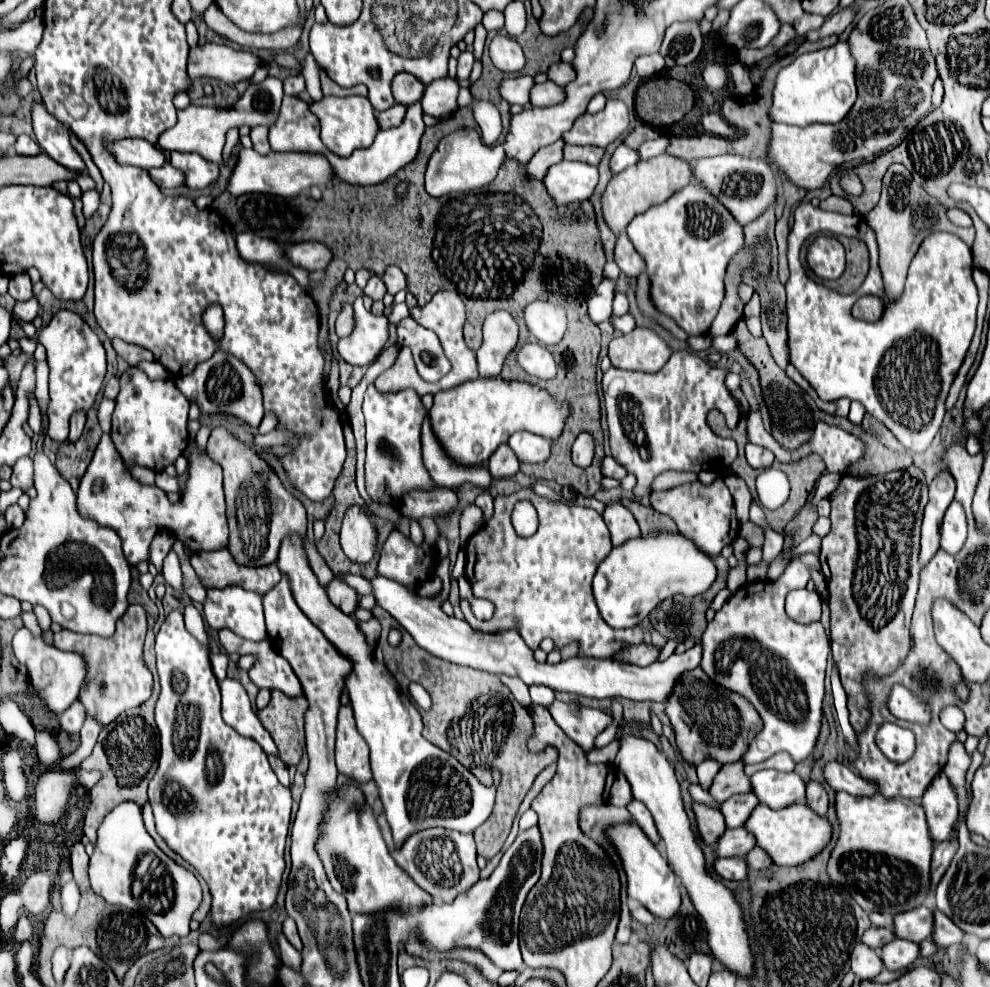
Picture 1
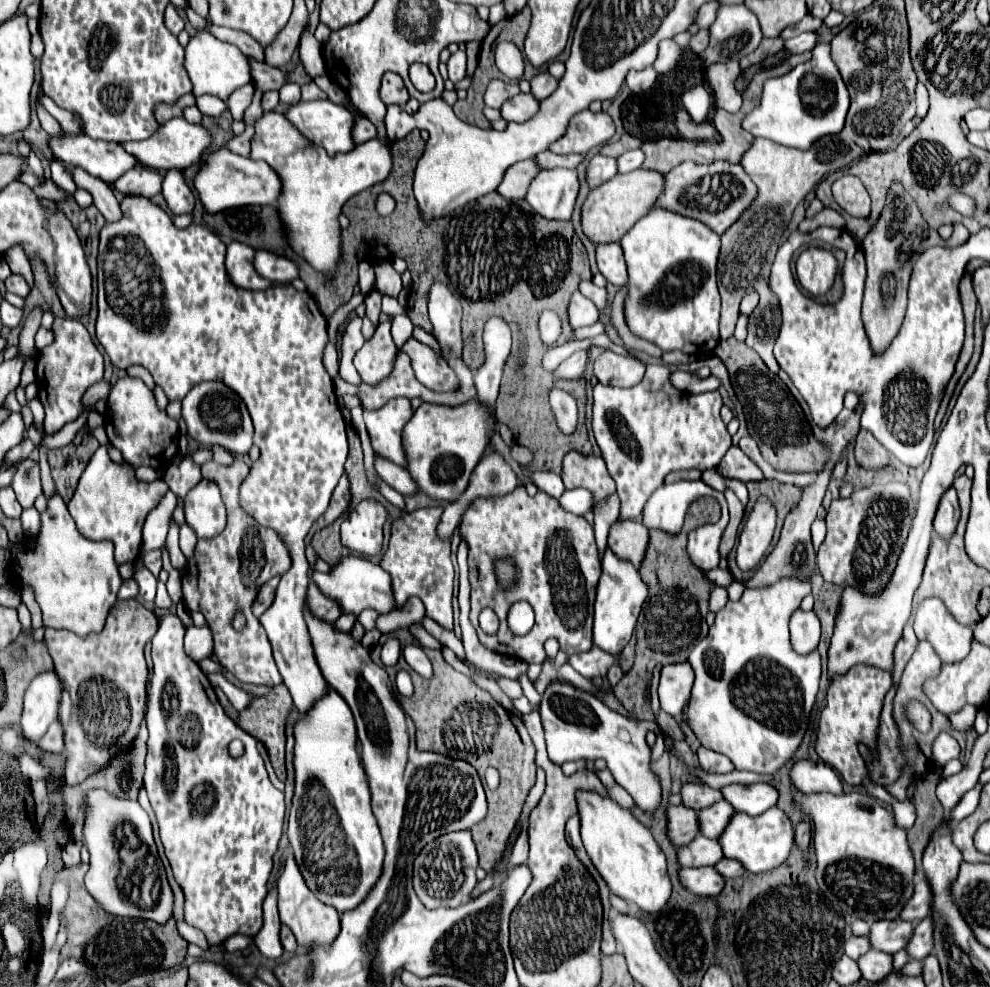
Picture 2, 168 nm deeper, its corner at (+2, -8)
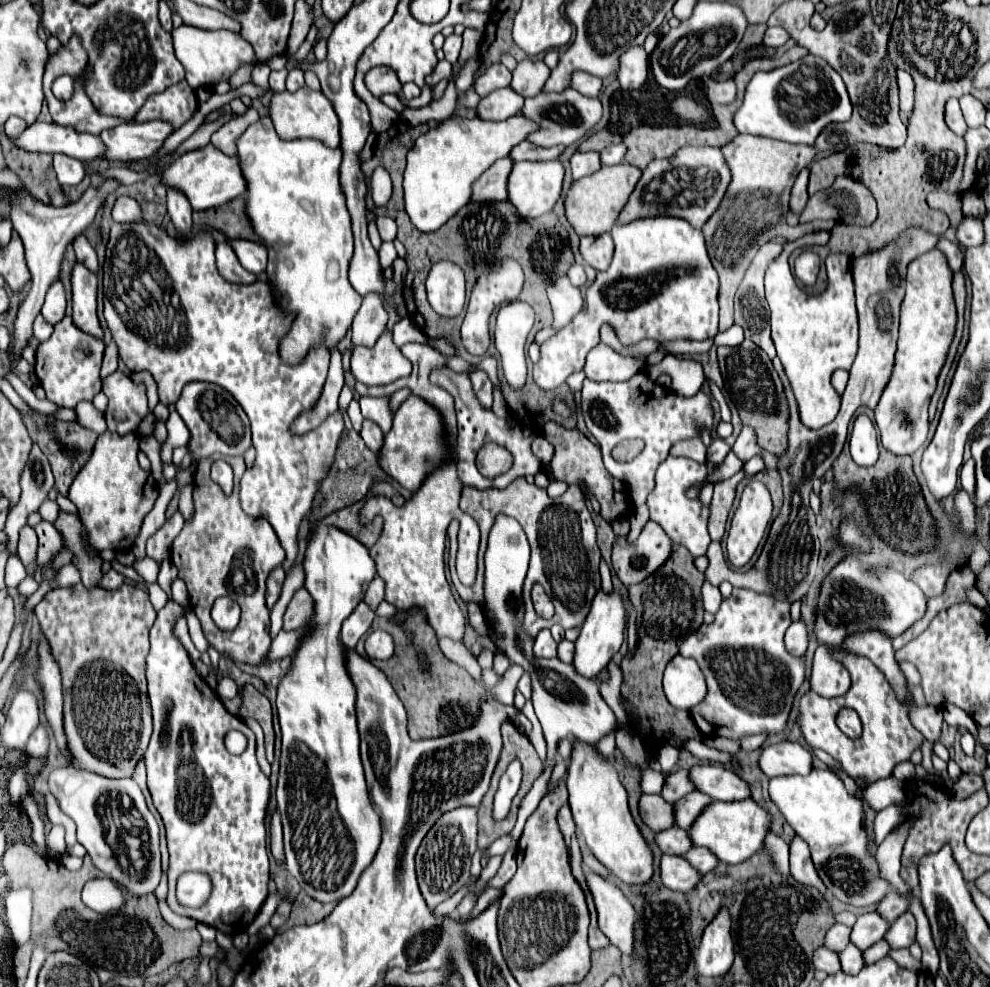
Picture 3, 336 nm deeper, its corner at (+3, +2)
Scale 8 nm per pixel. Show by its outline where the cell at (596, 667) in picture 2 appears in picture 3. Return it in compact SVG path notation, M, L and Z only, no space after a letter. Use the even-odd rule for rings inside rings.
M562 640L562 642L558 644L558 652L560 652L560 660L562 660L562 662L572 664L572 658L574 658L574 642Z

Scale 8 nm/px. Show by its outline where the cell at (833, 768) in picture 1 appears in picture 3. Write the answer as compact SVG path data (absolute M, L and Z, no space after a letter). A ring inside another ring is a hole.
M778 742L762 750L760 768L768 778L776 776L806 776L812 772L812 752L798 742Z

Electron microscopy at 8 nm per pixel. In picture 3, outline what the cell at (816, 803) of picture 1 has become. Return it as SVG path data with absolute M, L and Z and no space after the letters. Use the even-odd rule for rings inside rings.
M794 836L790 842L790 872L800 884L816 886L816 889L820 890L825 898L827 889L816 874L816 868L814 868L812 858L810 858L808 844L800 836Z

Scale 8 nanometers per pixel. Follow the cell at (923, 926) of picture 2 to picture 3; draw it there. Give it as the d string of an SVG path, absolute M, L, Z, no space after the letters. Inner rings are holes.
M912 912L902 914L894 924L892 930L884 936L892 948L908 948L910 944L916 942L916 918Z

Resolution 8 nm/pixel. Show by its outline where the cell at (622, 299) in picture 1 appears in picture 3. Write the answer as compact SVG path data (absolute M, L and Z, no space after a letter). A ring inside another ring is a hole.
M574 264L570 270L568 270L568 278L570 278L570 282L574 284L574 286L584 286L586 284L586 272L584 272L584 268L580 266L580 264Z

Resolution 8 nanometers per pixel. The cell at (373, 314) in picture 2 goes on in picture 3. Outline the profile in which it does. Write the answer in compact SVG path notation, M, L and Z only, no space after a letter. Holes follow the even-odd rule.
M376 292L366 294L360 310L352 322L352 344L354 346L372 346L382 334L388 316L382 308L382 300Z

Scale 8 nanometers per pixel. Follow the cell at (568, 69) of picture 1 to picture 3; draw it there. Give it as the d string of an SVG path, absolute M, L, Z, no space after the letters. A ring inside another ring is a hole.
M524 60L512 74L512 88L524 98L540 94L544 82L550 78L550 68L544 62Z

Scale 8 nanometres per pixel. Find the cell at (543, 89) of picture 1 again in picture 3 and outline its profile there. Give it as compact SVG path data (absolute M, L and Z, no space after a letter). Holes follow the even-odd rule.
M500 88L488 94L478 104L478 116L482 120L506 120L510 116L520 114L524 106L524 98L512 88Z

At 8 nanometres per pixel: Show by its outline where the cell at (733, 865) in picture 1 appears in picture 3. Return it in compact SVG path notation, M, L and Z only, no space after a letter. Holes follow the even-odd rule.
M664 854L660 860L660 876L664 886L668 886L670 890L688 894L698 886L702 874L686 858Z

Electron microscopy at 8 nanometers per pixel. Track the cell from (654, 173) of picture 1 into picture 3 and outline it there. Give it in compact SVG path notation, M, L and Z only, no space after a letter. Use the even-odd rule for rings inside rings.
M620 162L616 166L602 166L596 174L590 174L586 178L580 178L572 184L568 196L566 196L566 216L572 228L580 236L600 236L604 232L610 232L610 228L616 224L622 208L628 202L628 196L634 192L638 180L642 176L642 170L628 164Z

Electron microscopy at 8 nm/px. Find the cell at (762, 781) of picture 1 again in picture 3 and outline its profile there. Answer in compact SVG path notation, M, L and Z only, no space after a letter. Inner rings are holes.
M700 764L690 770L690 778L696 784L696 790L708 794L714 800L738 802L750 798L748 782L724 766Z

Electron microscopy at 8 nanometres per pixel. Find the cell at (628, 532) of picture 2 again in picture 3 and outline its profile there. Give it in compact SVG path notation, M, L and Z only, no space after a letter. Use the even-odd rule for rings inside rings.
M646 522L638 540L628 542L626 536L618 536L612 548L612 568L616 570L624 586L642 582L652 570L664 564L672 550L672 540L656 522Z

